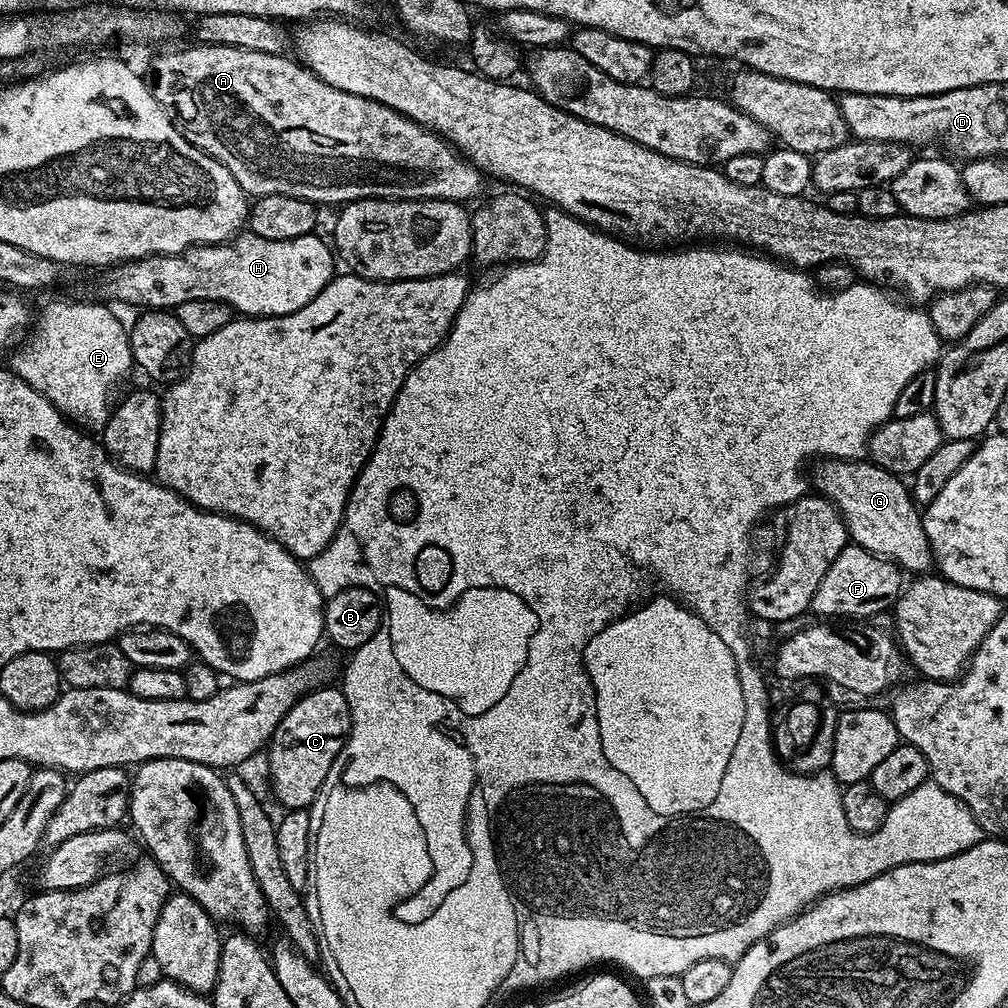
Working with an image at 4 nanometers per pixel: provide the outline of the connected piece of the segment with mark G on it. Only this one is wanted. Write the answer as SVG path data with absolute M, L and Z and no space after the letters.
M821 459L812 472L812 480L810 476L811 487L813 484L819 495L836 505L848 527L851 543L892 561L905 573L927 573L934 564L932 547L926 538L921 509L912 499L909 485L899 475L892 475L873 462L864 463Z

